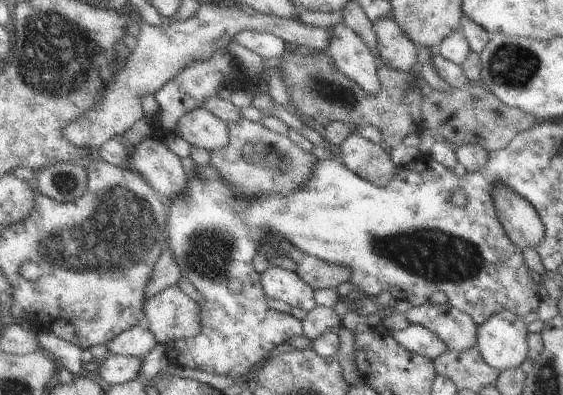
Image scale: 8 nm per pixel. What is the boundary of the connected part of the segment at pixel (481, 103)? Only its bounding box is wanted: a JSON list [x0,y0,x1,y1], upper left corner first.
[421,52,538,152]

